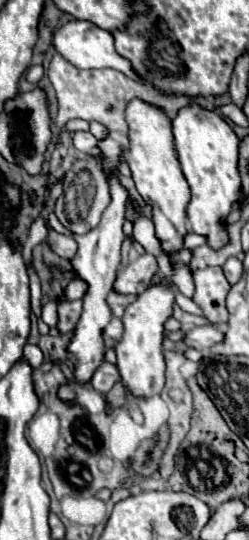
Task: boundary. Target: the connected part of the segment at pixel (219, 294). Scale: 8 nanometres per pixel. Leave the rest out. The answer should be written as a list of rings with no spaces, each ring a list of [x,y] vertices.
[[[208,266],[204,270],[196,270],[192,276],[194,276],[194,286],[196,286],[192,300],[196,302],[196,306],[200,306],[200,310],[212,324],[226,324],[228,310],[226,310],[224,300],[230,290],[230,284],[224,278],[222,268]]]

